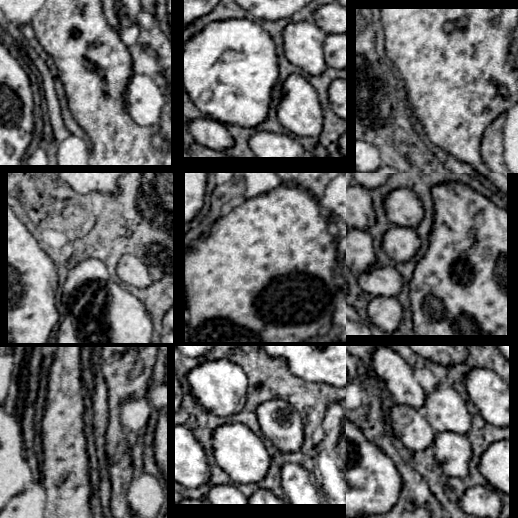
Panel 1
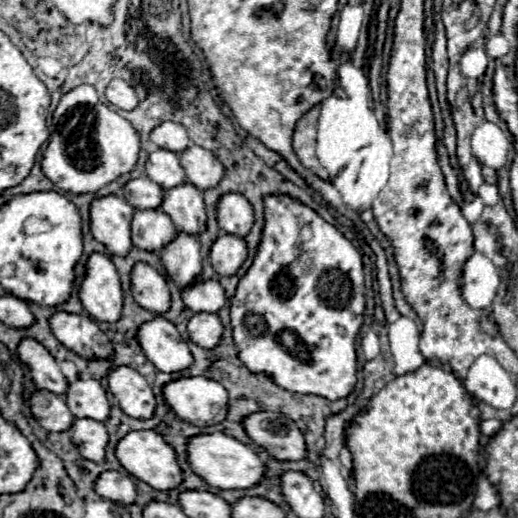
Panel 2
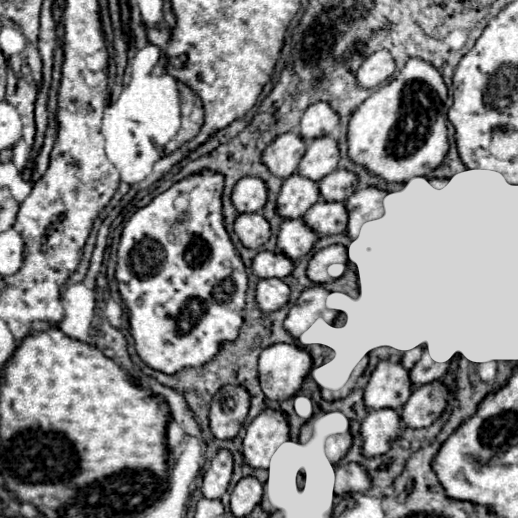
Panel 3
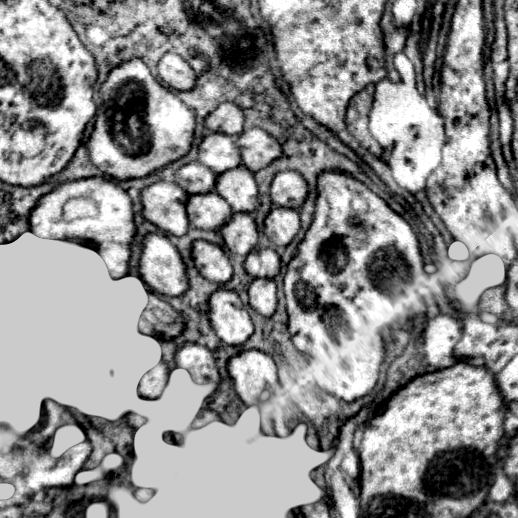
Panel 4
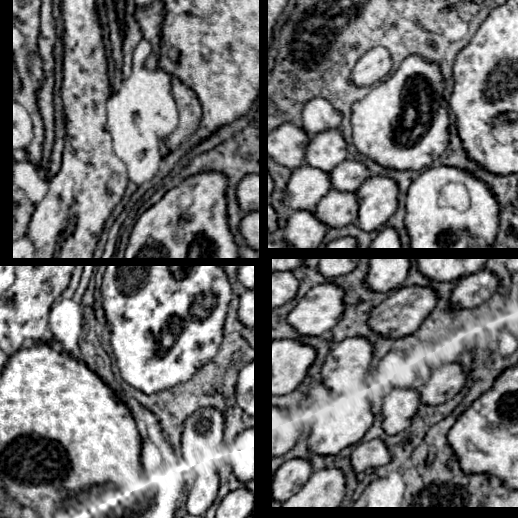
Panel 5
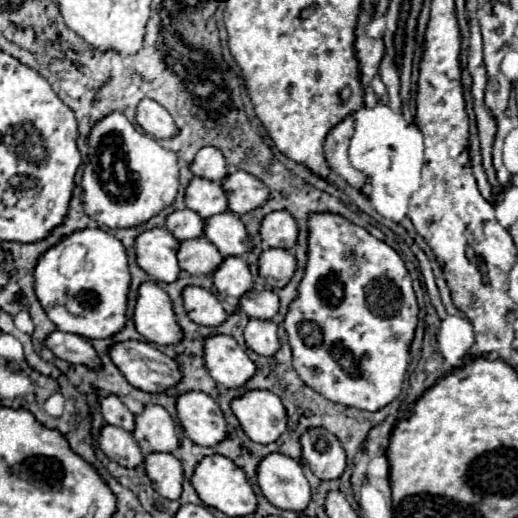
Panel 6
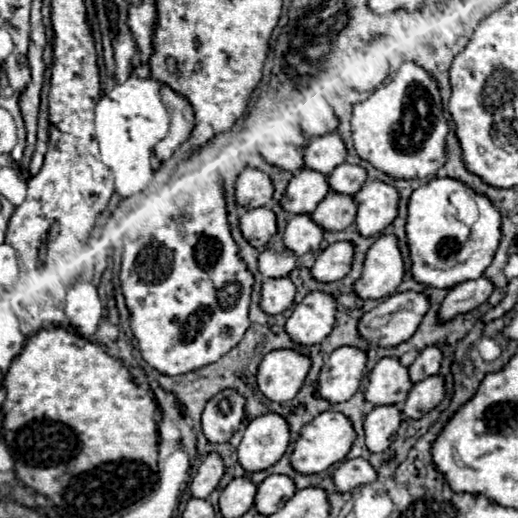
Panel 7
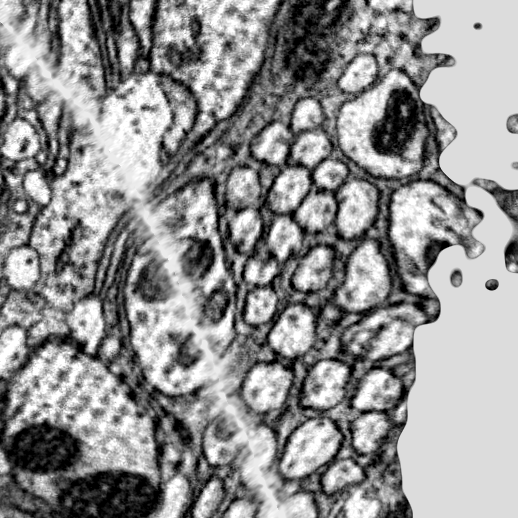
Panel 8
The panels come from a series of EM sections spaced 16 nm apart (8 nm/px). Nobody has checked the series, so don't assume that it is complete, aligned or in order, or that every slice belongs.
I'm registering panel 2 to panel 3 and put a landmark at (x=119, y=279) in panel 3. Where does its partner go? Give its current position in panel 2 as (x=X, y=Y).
(x=362, y=311)

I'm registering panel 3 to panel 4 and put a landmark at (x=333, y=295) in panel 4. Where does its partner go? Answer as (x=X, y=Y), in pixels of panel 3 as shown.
(x=193, y=289)

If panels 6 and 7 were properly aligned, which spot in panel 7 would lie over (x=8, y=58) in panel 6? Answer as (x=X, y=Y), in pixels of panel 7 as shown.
(x=515, y=0)

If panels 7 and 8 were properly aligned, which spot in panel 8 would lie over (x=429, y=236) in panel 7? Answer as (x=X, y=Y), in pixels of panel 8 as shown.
(x=416, y=240)

